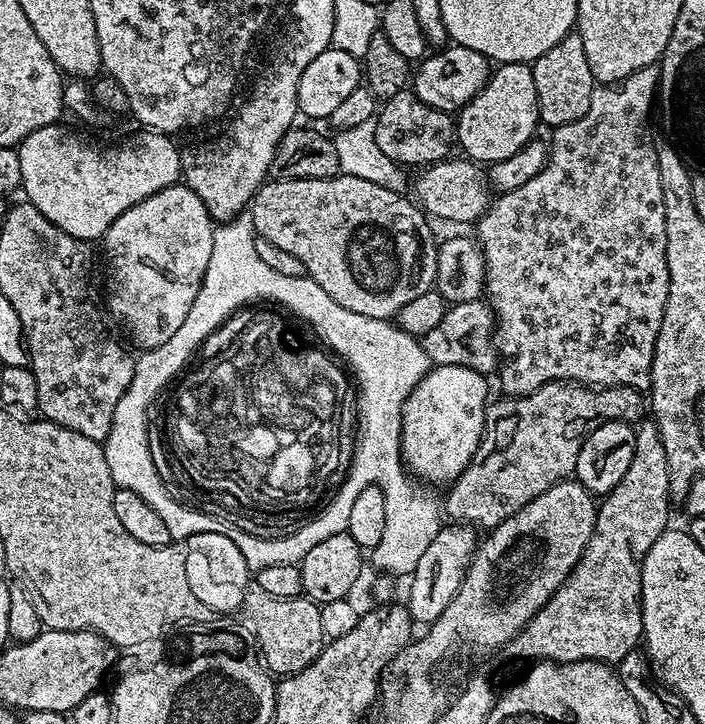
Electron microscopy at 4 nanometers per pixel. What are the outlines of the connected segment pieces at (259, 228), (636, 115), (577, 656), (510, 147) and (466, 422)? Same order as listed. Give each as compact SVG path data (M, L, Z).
M343 174L332 176L328 180L278 180L272 178L264 183L253 196L250 215L255 235L259 239L278 246L278 250L286 250L287 253L294 254L294 258L298 258L302 262L304 271L310 279L318 282L318 286L322 286L322 290L326 290L326 294L330 294L330 298L334 298L334 302L338 302L338 306L346 306L346 310L354 310L354 314L366 314L366 318L391 321L408 302L432 290L436 282L438 240L432 237L432 228L428 225L429 217L411 200L412 205L406 197L407 195L390 190L386 186L374 186L374 182L366 182L366 178L354 178Z
M649 66L649 67L647 67L647 68L643 68L643 69L642 69L642 70L638 70L638 71L637 71L637 72L635 72L635 73L634 73L634 74L630 74L630 75L629 75L629 76L628 76L628 77L626 77L626 79L625 79L625 80L620 80L620 81L619 81L619 82L618 82L618 83L617 83L617 84L610 84L610 85L607 85L607 86L598 86L598 87L597 87L597 88L596 88L596 89L594 89L594 91L593 91L593 92L592 92L592 97L591 97L591 98L590 98L590 110L589 110L589 111L588 111L588 112L587 112L587 113L586 113L586 114L582 114L582 118L578 118L578 122L570 122L570 123L569 123L569 124L567 124L567 125L566 125L566 126L558 126L558 127L557 127L557 128L553 128L553 129L551 129L551 132L550 132L550 135L552 135L552 140L551 140L551 139L550 139L550 143L549 143L549 144L548 144L548 162L547 162L547 164L545 164L545 165L544 165L544 169L543 169L543 170L542 170L542 171L541 171L541 172L539 172L539 173L538 173L538 174L534 174L534 178L530 178L530 182L525 182L525 184L524 184L524 185L522 185L522 186L518 186L518 190L510 190L510 191L509 191L509 192L502 192L502 193L499 193L499 195L497 195L497 196L496 196L496 197L495 197L495 200L494 200L494 201L493 201L493 202L492 202L492 203L491 203L491 204L490 204L490 205L489 205L489 207L488 207L488 209L487 209L487 211L486 211L486 212L485 212L485 214L484 214L484 215L483 215L483 216L482 216L482 217L480 217L480 219L479 219L479 220L477 220L477 221L476 221L476 222L475 222L475 224L474 224L474 229L476 229L476 232L475 232L475 231L474 231L474 239L475 239L475 241L476 241L476 243L477 243L477 244L479 244L479 246L480 246L480 252L481 252L481 253L482 253L482 254L483 254L483 256L484 256L484 278L485 278L485 281L486 281L486 283L485 283L485 285L484 285L484 291L483 291L483 295L484 295L484 296L485 296L485 297L486 297L486 303L487 303L487 305L488 305L488 307L489 307L489 308L491 308L491 309L492 309L492 314L493 314L493 317L494 317L494 343L495 343L495 346L496 346L496 351L497 351L497 353L498 353L498 356L499 356L499 359L500 359L500 361L499 361L499 364L498 364L498 377L499 377L499 376L500 376L500 384L501 384L501 386L502 386L502 387L504 387L504 388L505 388L505 390L506 390L506 391L508 391L508 392L505 392L505 393L507 393L507 395L508 395L508 396L509 396L509 397L513 397L513 396L525 396L525 395L526 395L526 394L530 394L530 393L531 393L531 392L533 392L533 391L534 391L534 390L538 390L538 389L539 389L539 388L541 388L541 387L542 387L542 386L546 386L546 385L547 385L547 384L552 384L552 383L554 383L554 382L555 382L555 380L562 380L562 381L565 381L565 382L571 382L571 383L573 383L573 384L582 384L582 385L585 385L585 386L587 386L587 387L589 387L589 388L613 388L613 387L614 387L614 386L626 386L626 387L627 387L627 388L638 388L638 389L641 389L641 390L648 390L648 389L651 389L651 387L652 387L652 359L653 359L653 358L654 358L654 346L655 346L655 345L656 345L656 343L657 343L657 342L658 342L658 330L662 330L662 314L666 314L666 294L670 294L670 266L666 266L666 214L665 214L665 213L664 213L664 207L663 207L663 206L662 206L662 178L661 178L661 177L660 177L660 175L659 175L659 174L658 174L658 158L657 158L657 157L656 157L656 150L657 150L657 145L656 145L656 144L655 144L655 143L653 143L653 144L652 144L652 136L651 136L651 134L650 134L650 133L648 133L648 119L650 119L650 118L651 118L651 116L652 116L652 100L653 100L653 104L654 104L654 97L655 97L655 96L656 96L656 95L657 95L657 92L658 92L658 85L659 85L659 83L660 83L660 69L659 69L659 67L656 67L656 66Z
M641 423L634 442L634 459L630 461L630 470L626 470L622 482L614 486L608 495L599 501L596 509L594 535L586 546L582 558L574 566L572 573L558 586L555 594L530 618L525 628L504 645L502 655L508 660L554 660L557 664L578 662L579 660L597 660L609 666L619 665L626 654L641 647L644 634L642 622L642 566L650 546L669 527L668 504L670 505L670 466L666 462L666 446L662 446L660 432L655 423Z
M501 64L489 75L486 86L461 108L454 124L454 136L463 155L480 166L491 166L518 154L537 135L540 124L534 74L526 64Z
M438 364L416 383L400 415L400 459L413 477L448 486L466 470L484 436L484 414L490 403L484 380L485 373L472 368Z

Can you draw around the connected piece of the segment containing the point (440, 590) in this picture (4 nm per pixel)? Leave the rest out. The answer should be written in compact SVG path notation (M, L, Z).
M452 522L441 527L434 542L430 542L430 546L426 546L422 558L418 558L418 566L412 571L410 577L412 585L408 588L408 600L406 599L408 612L417 625L433 624L442 614L442 610L446 610L446 606L450 606L454 594L458 594L458 590L462 586L462 578L466 574L468 562L476 550L477 543L477 529L459 522Z

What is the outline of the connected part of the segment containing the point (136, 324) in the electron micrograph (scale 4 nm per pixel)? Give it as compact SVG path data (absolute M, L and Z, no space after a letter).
M177 182L138 202L138 206L130 206L130 210L118 217L104 233L102 245L109 264L108 308L128 331L137 349L162 346L162 342L167 342L178 331L178 326L182 326L186 314L190 314L190 306L194 298L198 298L206 266L210 266L213 231L214 221L206 206L202 206L202 198L198 198L187 184Z

